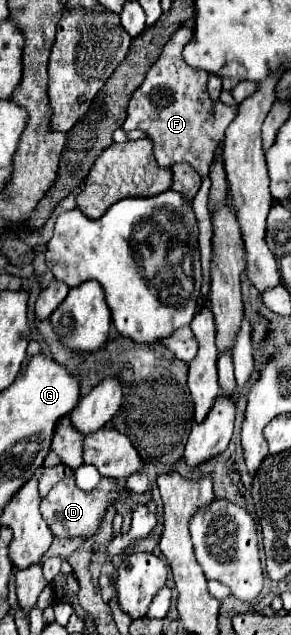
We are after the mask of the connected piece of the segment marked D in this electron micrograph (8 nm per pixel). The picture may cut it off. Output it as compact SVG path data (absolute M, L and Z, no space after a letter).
M70 474L48 492L48 496L40 504L40 512L42 512L44 520L48 522L52 536L56 536L56 538L92 538L98 532L100 522L104 520L104 514L108 512L108 508L116 502L126 502L130 496L132 496L132 490L116 478L100 478L100 484L94 490L86 492L76 486L74 474Z

